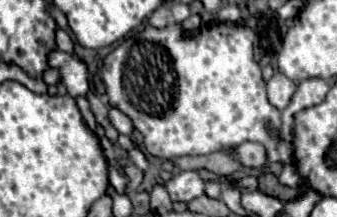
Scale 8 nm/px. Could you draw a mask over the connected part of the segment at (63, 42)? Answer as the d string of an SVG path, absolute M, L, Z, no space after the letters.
M61 28L55 30L55 42L57 42L57 48L59 50L65 50L65 52L73 52L73 42L69 38L69 34Z

